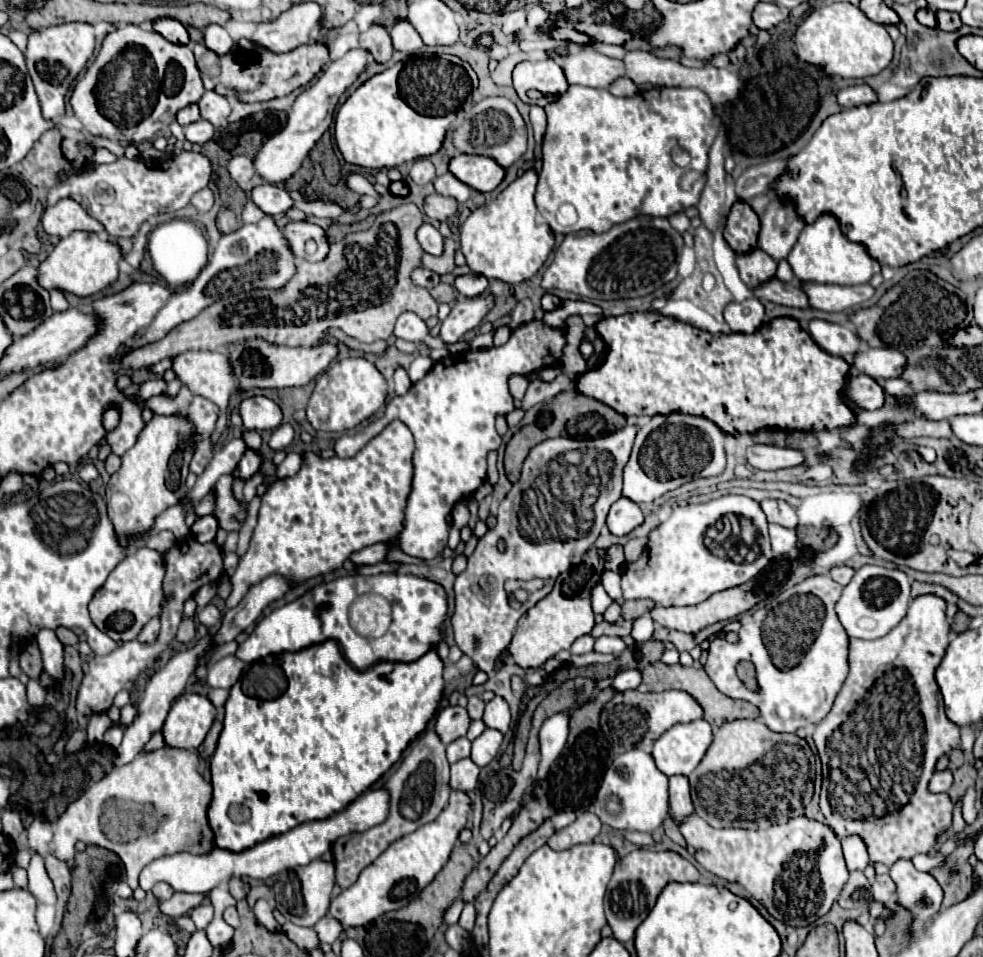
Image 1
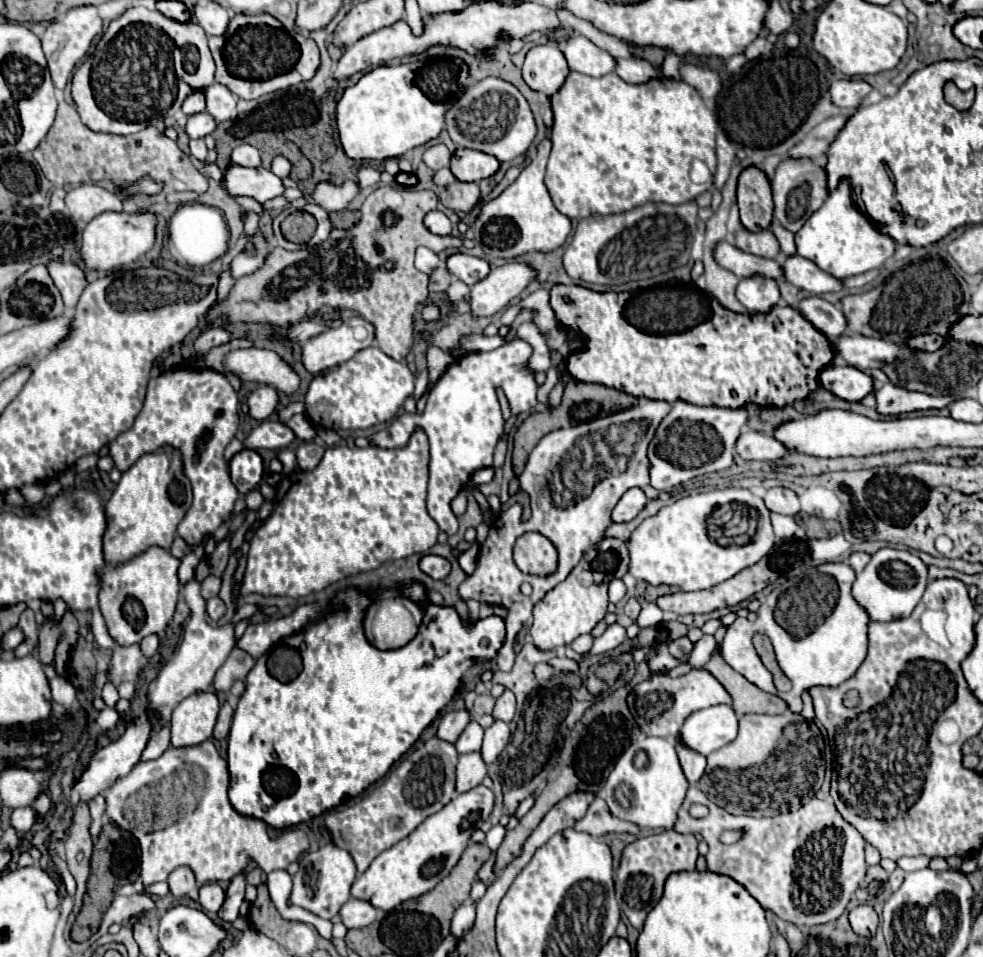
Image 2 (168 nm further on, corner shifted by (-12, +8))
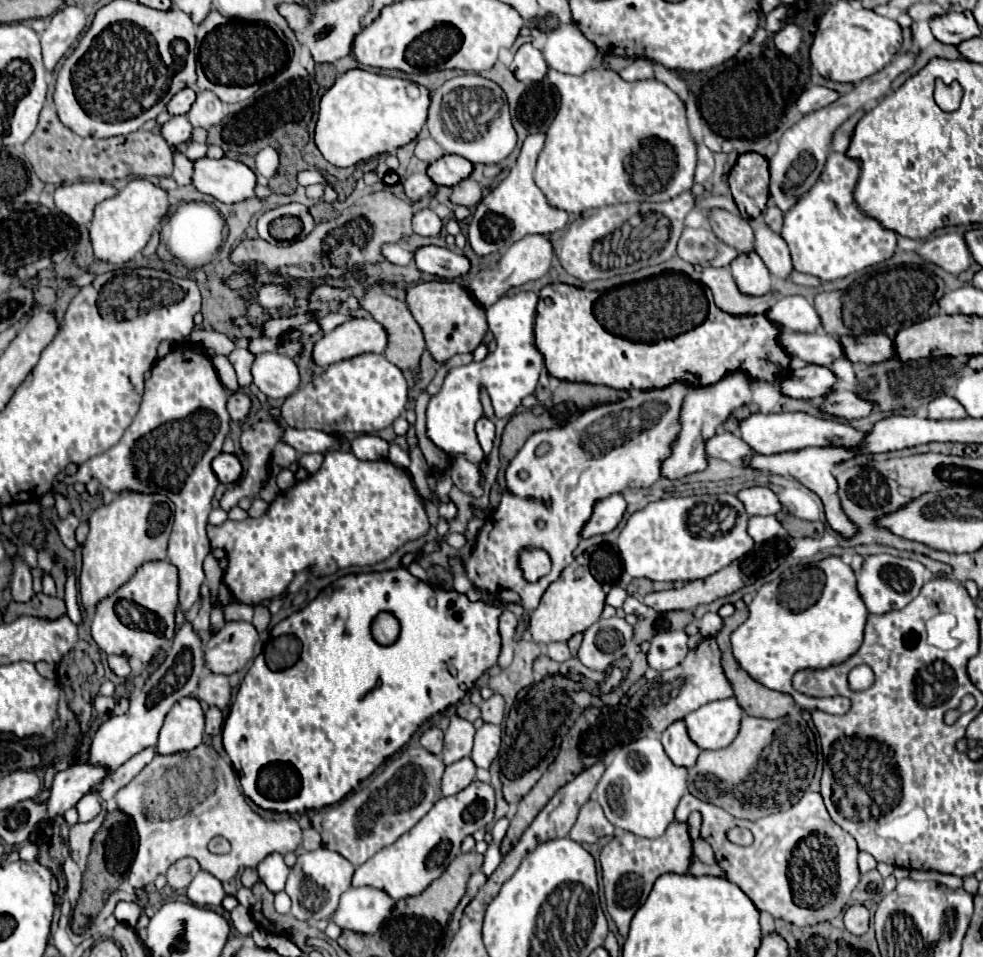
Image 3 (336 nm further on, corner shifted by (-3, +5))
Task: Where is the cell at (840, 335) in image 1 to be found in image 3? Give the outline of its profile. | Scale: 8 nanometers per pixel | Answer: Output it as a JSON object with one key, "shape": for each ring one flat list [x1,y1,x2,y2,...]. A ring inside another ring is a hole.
{"shape":[[803,296,777,298,767,310,767,316,777,328,787,332,815,332,821,326,813,304]]}

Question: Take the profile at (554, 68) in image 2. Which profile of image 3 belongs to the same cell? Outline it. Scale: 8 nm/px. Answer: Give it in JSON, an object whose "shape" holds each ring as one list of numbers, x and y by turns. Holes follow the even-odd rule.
{"shape":[[523,44,515,52,515,58,509,68,517,80,531,80,531,82,541,82,547,72,543,54,533,44]]}

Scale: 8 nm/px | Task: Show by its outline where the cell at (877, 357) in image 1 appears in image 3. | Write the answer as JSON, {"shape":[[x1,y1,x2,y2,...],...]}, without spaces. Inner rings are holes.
{"shape":[[822,327,813,334,786,334,785,330,781,330,777,342,785,348,785,352,789,352,791,358,801,358,807,364,829,366,833,360,843,356,839,342,825,334]]}

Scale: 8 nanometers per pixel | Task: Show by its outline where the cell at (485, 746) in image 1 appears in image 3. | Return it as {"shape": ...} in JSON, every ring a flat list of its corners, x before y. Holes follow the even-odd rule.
{"shape":[[483,724,475,734,473,746,473,762,479,768,489,768,501,748,501,728,495,724]]}

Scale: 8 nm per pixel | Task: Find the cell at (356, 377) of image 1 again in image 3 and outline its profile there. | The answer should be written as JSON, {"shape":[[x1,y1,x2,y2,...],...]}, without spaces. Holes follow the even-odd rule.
{"shape":[[361,354,331,364,323,374,285,398,281,420,291,428,315,428,331,434,375,434,391,426,407,406,407,382,403,372,383,354]]}

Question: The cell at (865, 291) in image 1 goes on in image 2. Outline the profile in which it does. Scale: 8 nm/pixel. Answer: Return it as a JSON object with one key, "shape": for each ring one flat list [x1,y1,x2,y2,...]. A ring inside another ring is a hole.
{"shape":[[800,255,784,259,784,273,786,273,788,283,792,283,800,289,806,289,812,295,836,293,836,291,844,289,840,279,836,279,834,275,818,269,818,265,814,265,812,261,808,261]]}

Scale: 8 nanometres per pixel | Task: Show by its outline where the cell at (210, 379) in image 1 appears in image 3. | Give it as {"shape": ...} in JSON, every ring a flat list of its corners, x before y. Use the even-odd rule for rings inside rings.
{"shape":[[265,352,257,354,253,362,253,382,269,400,283,400,299,388,297,364,283,354]]}

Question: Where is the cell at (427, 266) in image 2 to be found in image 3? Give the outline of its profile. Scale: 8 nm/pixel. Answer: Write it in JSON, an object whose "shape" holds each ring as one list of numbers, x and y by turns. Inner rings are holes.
{"shape":[[383,244,381,246,381,254,385,260,389,260,391,264,401,264,407,266,413,262,413,252,403,250,399,244]]}

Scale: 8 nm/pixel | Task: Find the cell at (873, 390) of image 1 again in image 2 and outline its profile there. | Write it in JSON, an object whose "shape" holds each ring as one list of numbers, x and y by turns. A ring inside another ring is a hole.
{"shape":[[830,365,820,371,820,387,836,393,846,401,862,401,874,391,874,379,854,367]]}

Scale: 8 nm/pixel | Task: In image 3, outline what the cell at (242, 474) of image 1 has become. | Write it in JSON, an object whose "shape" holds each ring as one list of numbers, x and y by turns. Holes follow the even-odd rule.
{"shape":[[219,454,217,458,213,458,213,464,211,464,215,476,219,478,219,482,223,484,229,484,229,482,235,482,239,476,241,476,241,462,235,454]]}

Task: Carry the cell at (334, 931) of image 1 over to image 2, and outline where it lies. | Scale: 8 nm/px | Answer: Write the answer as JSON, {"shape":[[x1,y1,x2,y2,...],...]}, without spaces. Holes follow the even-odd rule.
{"shape":[[350,897,346,901,346,905,342,905,342,909,340,909,340,919,348,929,366,927,376,917,378,917,378,911,368,901,360,901,360,899,354,899,354,897]]}

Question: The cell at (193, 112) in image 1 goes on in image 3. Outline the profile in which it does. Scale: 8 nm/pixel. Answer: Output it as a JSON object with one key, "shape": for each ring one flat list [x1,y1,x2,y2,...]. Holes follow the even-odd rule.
{"shape":[[183,88,181,92,177,92,171,98,171,102,167,104,167,112,173,116,175,114,187,114,189,108,193,106,193,102,195,102,195,92,191,88]]}

